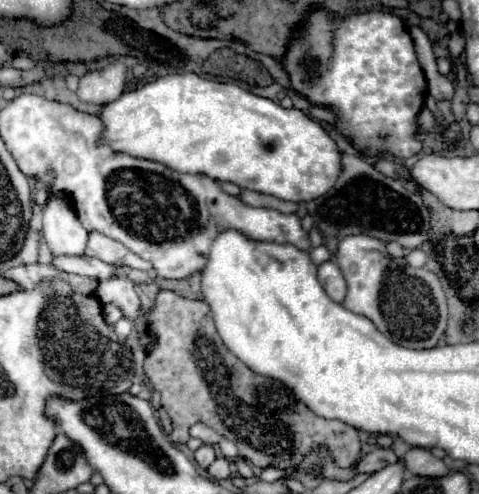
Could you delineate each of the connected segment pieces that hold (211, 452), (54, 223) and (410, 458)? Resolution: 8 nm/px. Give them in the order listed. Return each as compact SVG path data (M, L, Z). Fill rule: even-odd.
M202 444L196 452L194 452L194 458L196 458L196 462L202 466L202 468L208 468L214 460L216 460L216 446L212 446L212 444Z
M46 186L48 198L44 204L44 238L52 254L82 256L86 248L88 230L82 228L76 214L72 214L66 200L56 198L50 186Z
M410 448L404 456L406 468L414 474L414 476L430 476L430 478L442 478L448 476L450 470L446 468L446 464L440 458L434 458L430 454L430 450L426 448Z

